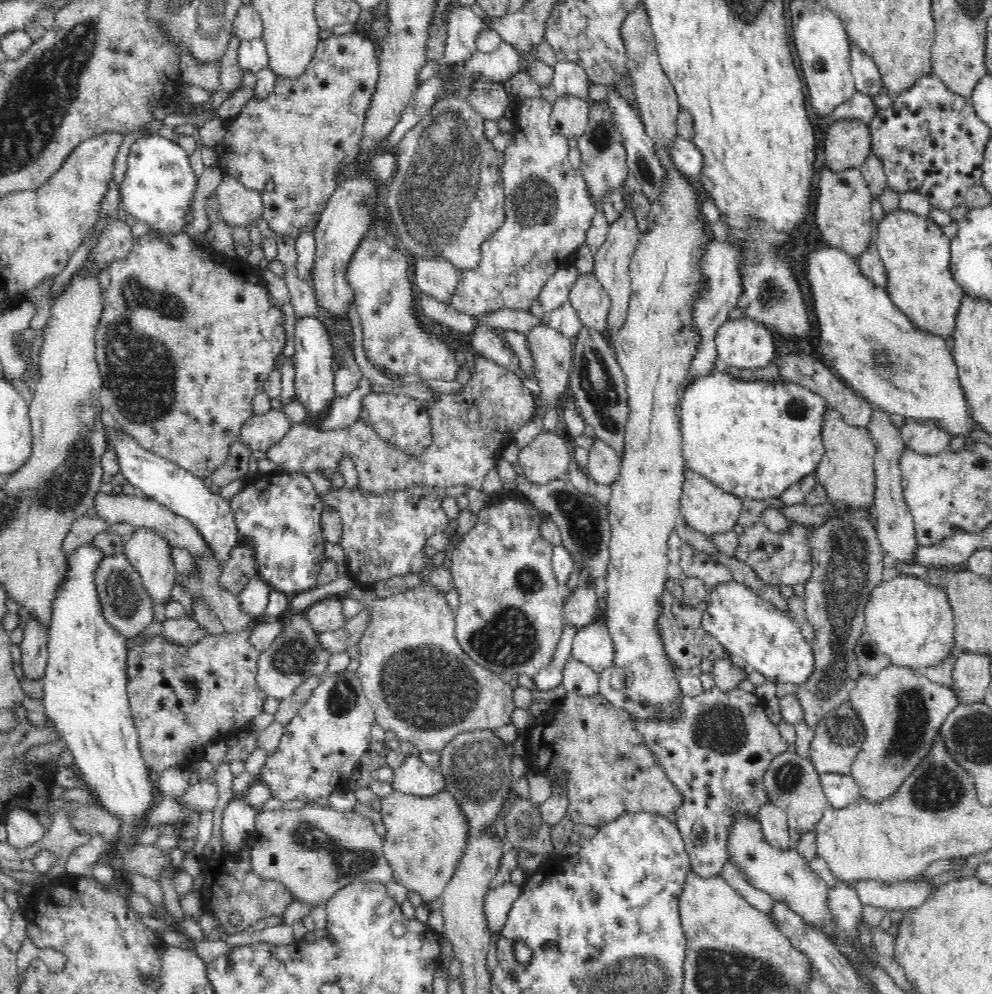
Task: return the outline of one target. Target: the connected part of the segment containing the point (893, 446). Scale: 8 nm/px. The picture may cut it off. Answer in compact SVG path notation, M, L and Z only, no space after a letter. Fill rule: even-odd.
M867 402L872 408L870 420L865 428L875 449L876 498L874 498L872 512L878 522L877 537L884 552L888 552L896 560L905 561L909 559L909 552L916 546L917 541L914 536L913 518L907 507L901 485L901 468L898 458L906 448L904 437L902 437L901 428L894 426L892 414L888 410L885 410L880 404Z

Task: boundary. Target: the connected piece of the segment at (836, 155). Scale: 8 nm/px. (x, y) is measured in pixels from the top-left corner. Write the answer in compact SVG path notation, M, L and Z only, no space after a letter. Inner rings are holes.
M862 117L833 119L826 130L824 150L832 169L858 168L871 155L866 121Z

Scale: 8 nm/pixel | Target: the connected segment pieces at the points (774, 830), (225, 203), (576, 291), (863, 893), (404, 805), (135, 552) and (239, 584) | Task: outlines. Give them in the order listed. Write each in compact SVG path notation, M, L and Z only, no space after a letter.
M767 800L758 807L755 820L759 824L759 830L764 838L773 847L780 851L789 850L790 840L788 836L787 812Z
M221 170L223 175L215 195L222 217L237 226L243 226L250 219L258 220L258 216L262 214L260 195Z
M580 274L570 292L569 302L576 309L582 325L590 327L600 336L612 338L608 330L611 300L594 274Z
M914 879L902 884L884 884L867 881L856 884L863 904L884 906L888 911L902 910L918 906L924 902L932 887L926 882L915 882Z
M445 790L434 798L418 798L394 791L390 796L381 798L382 822L386 826L387 834L383 842L385 857L393 869L396 883L409 890L416 891L422 896L424 903L435 902L440 899L452 870L456 866L455 858L461 853L465 845L465 822L459 815L457 804Z
M146 530L136 531L130 540L125 542L123 546L123 552L127 556L127 559L131 562L131 565L135 568L135 571L139 576L139 583L145 592L148 599L151 600L152 606L155 604L168 604L171 601L170 590L175 584L176 570L171 563L169 552L167 551L169 545L162 539L162 537Z
M240 536L230 554L230 560L221 566L222 583L236 594L249 580L258 577L256 545L251 536Z

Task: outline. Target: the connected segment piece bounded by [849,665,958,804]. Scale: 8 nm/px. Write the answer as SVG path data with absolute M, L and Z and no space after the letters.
M895 665L874 676L860 676L849 702L860 711L866 725L866 742L852 763L851 775L867 804L896 792L933 741L934 729L940 728L946 715L958 704L948 686L928 680L921 672Z

